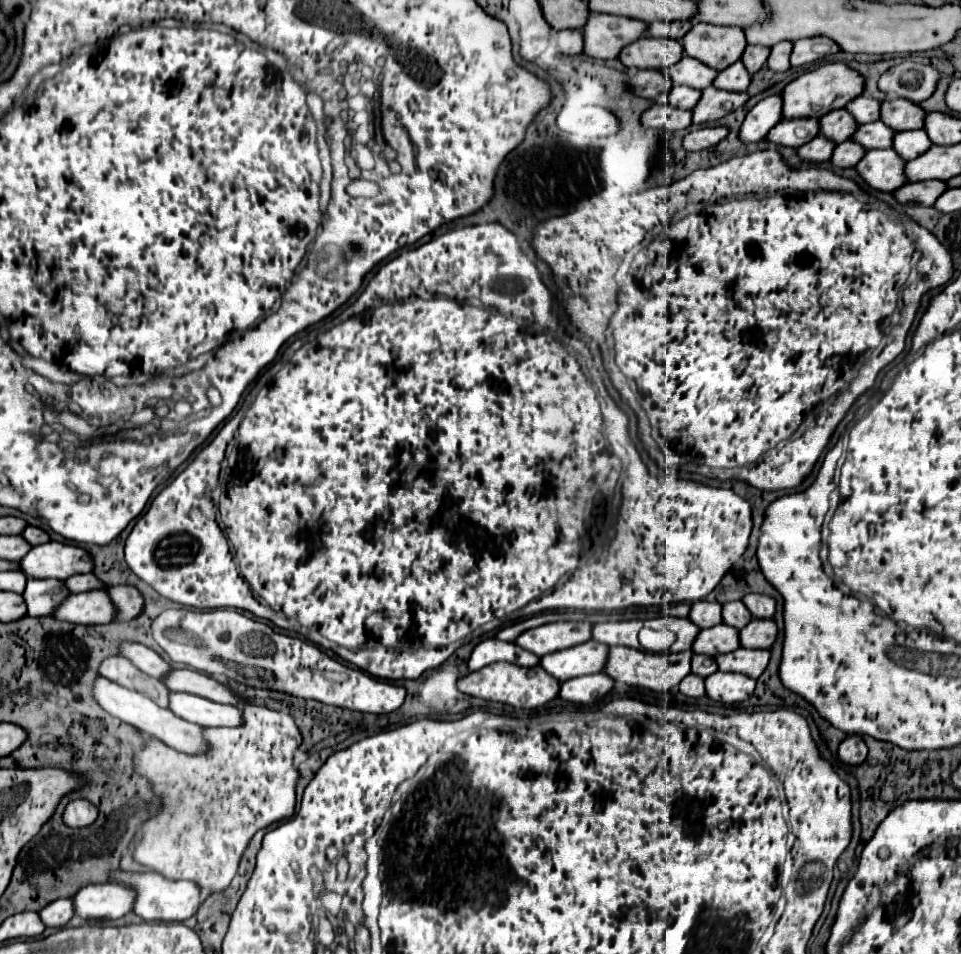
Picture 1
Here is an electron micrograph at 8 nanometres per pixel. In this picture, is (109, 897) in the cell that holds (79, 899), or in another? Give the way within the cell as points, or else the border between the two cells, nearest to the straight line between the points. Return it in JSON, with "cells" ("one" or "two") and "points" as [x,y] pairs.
{"cells":"one","points":[[104,905]]}

